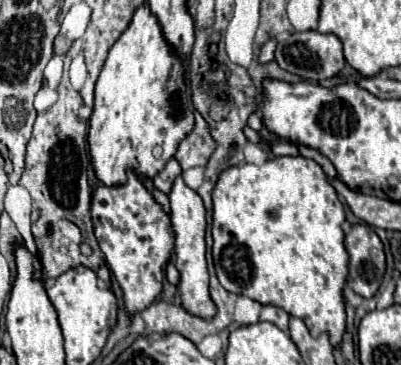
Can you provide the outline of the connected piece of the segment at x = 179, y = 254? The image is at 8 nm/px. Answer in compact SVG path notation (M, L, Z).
M178 176L174 180L174 186L170 190L170 208L172 208L172 224L174 224L174 234L176 234L176 268L180 272L180 296L182 296L182 306L188 312L194 312L196 316L210 318L214 316L216 308L210 300L208 294L208 268L206 268L206 242L204 242L204 232L206 232L206 208L202 204L202 198L198 192L188 188Z

